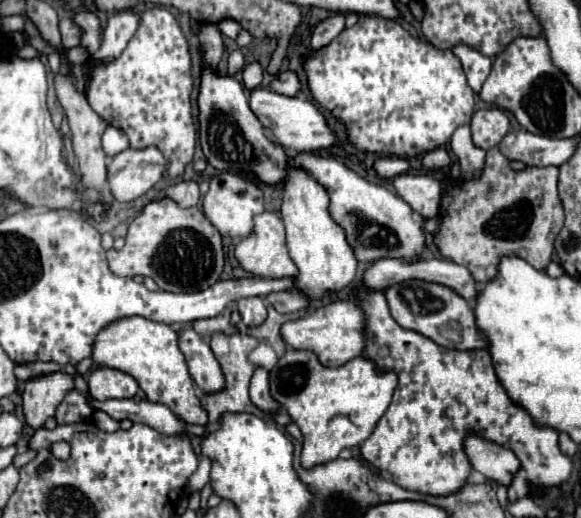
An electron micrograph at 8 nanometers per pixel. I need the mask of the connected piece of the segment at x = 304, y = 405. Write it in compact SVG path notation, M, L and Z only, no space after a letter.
M288 349L278 359L276 367L270 369L270 395L272 395L272 399L278 401L280 407L284 407L288 411L290 419L298 425L298 429L304 435L300 461L306 469L334 461L342 449L350 449L350 447L356 447L362 441L366 441L370 437L370 433L374 431L378 419L384 415L386 407L390 405L396 383L398 383L398 379L394 373L378 373L376 365L372 361L368 361L366 357L356 357L348 363L344 363L342 367L330 369L330 367L322 367L320 361L316 359L316 355L310 351Z

